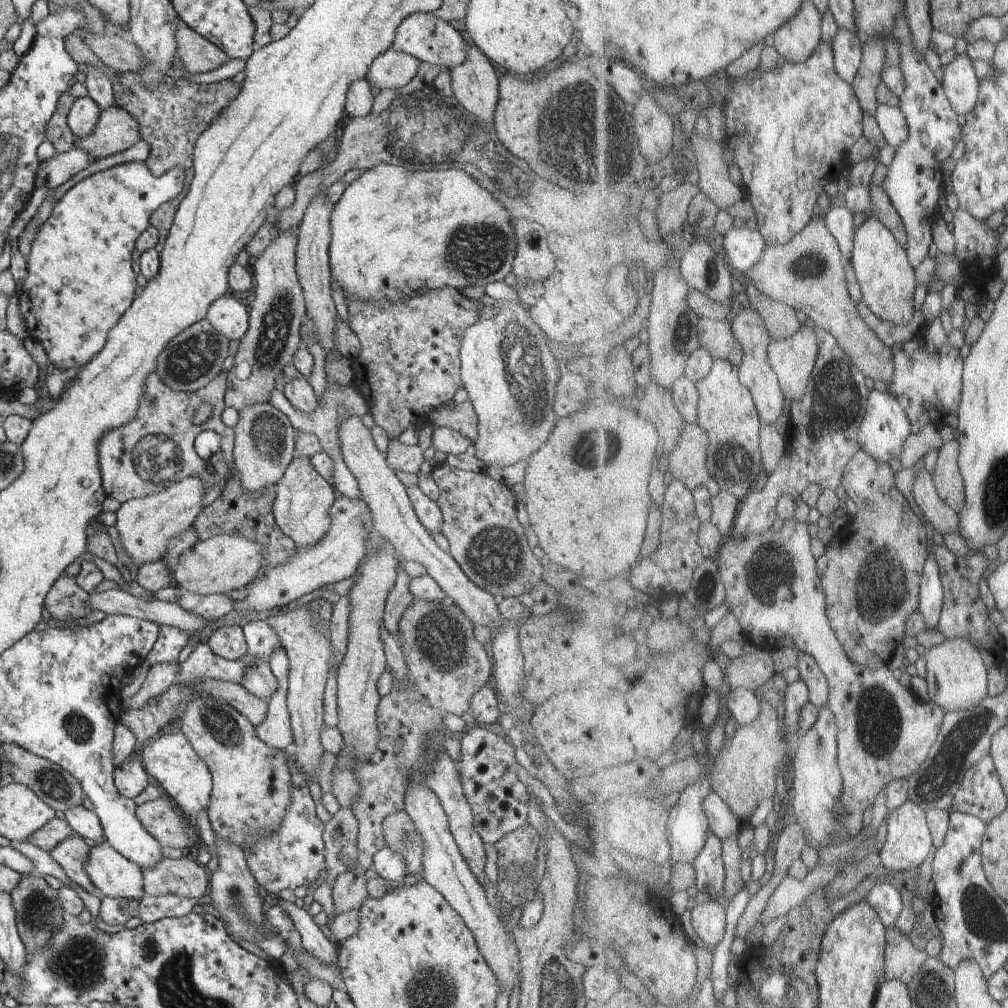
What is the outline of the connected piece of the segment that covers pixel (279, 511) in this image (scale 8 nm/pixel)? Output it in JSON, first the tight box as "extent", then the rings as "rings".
{"extent":[273,455,337,549],"rings":[[[298,455],[275,488],[277,495],[273,502],[273,516],[276,524],[300,549],[312,548],[330,530],[331,506],[337,496],[334,485],[314,468],[310,458]]]}

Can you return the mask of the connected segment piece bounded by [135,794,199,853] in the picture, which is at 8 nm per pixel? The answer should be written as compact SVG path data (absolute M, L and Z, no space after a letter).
M164 794L138 805L135 814L148 834L162 847L174 847L192 853L199 845L198 832L183 820L184 816Z

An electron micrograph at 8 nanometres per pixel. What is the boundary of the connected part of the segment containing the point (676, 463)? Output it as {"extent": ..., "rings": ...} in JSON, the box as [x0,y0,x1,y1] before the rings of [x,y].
{"extent":[670,423,715,490],"rings":[[[689,423],[680,446],[670,458],[674,479],[686,482],[692,490],[710,484],[715,478],[709,465],[711,434],[699,423]]]}

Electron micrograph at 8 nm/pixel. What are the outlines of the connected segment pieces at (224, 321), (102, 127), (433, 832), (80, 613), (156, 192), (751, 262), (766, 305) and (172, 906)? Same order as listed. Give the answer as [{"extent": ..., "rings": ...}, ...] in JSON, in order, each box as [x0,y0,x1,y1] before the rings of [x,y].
[{"extent":[206,292,249,339],"rings":[[[231,292],[217,298],[207,310],[206,320],[224,337],[241,339],[249,327],[249,310]]]},{"extent":[75,106,140,160],"rings":[[[112,106],[101,111],[93,133],[83,139],[76,139],[75,146],[98,160],[125,151],[140,140],[138,121],[127,110]]]},{"extent":[405,772,520,996],"rings":[[[412,772],[410,780],[408,780],[408,788],[405,792],[405,811],[410,815],[415,827],[417,828],[420,836],[423,838],[424,850],[423,850],[423,862],[422,872],[424,880],[433,886],[442,896],[448,901],[448,904],[462,917],[468,930],[473,934],[475,938],[476,946],[486,961],[486,964],[490,967],[490,970],[495,974],[497,983],[499,984],[500,991],[506,992],[510,996],[513,988],[516,988],[520,984],[520,958],[518,957],[518,947],[513,946],[512,935],[506,932],[505,922],[498,916],[486,899],[486,893],[478,883],[478,879],[473,876],[473,872],[470,870],[470,866],[464,860],[464,857],[459,854],[458,845],[453,839],[452,833],[449,829],[446,813],[444,812],[442,803],[438,798],[438,795],[426,784],[424,779],[415,776]]]},{"extent":[43,574,94,624],"rings":[[[63,574],[46,594],[43,608],[50,612],[52,619],[72,624],[74,620],[82,620],[94,611],[86,609],[89,596],[75,578]]]},{"extent":[17,161,184,370],"rings":[[[147,161],[124,163],[102,172],[93,174],[92,176],[78,182],[74,187],[70,188],[62,196],[62,198],[55,204],[52,214],[43,224],[42,230],[38,234],[38,237],[32,243],[30,252],[30,258],[27,264],[27,275],[23,279],[22,290],[17,290],[19,294],[19,307],[23,316],[23,320],[26,321],[27,333],[29,336],[39,341],[44,347],[50,362],[54,364],[56,369],[70,370],[70,368],[80,368],[87,362],[90,362],[91,358],[94,358],[106,344],[107,334],[109,330],[118,324],[119,318],[130,308],[132,302],[136,298],[136,274],[132,267],[132,250],[135,248],[136,241],[142,232],[144,232],[148,226],[150,226],[150,216],[154,210],[158,210],[164,202],[174,200],[184,188],[184,167],[174,166],[169,171],[166,171],[162,175],[154,175],[147,167]]]},{"extent":[724,224,768,274],"rings":[[[744,224],[734,227],[726,235],[724,246],[732,266],[746,274],[764,258],[768,250],[767,236],[759,230],[752,230]]]},{"extent":[746,286,806,340],"rings":[[[757,286],[746,290],[752,306],[756,307],[766,318],[774,340],[782,340],[798,334],[806,324],[798,318],[798,307],[778,301],[763,293]]]},{"extent":[138,893,211,923],"rings":[[[208,893],[199,899],[189,899],[176,895],[143,896],[140,899],[138,917],[144,923],[153,923],[164,917],[183,917],[192,911],[195,904],[205,905],[210,903],[211,896]]]}]

